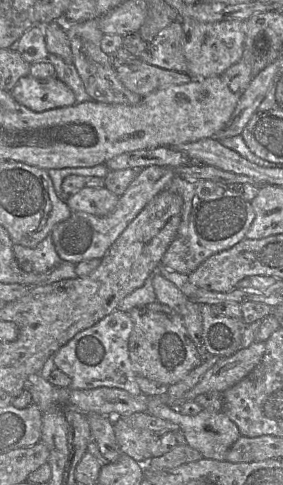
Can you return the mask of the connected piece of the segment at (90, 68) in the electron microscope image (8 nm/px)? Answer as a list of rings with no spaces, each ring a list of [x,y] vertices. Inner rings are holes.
[[[90,19],[65,25],[73,54],[73,64],[92,100],[108,104],[137,105],[143,97],[133,93],[123,85],[117,75],[116,68],[109,60],[109,55],[101,49],[101,40],[104,34],[99,28],[98,21],[99,19]]]

